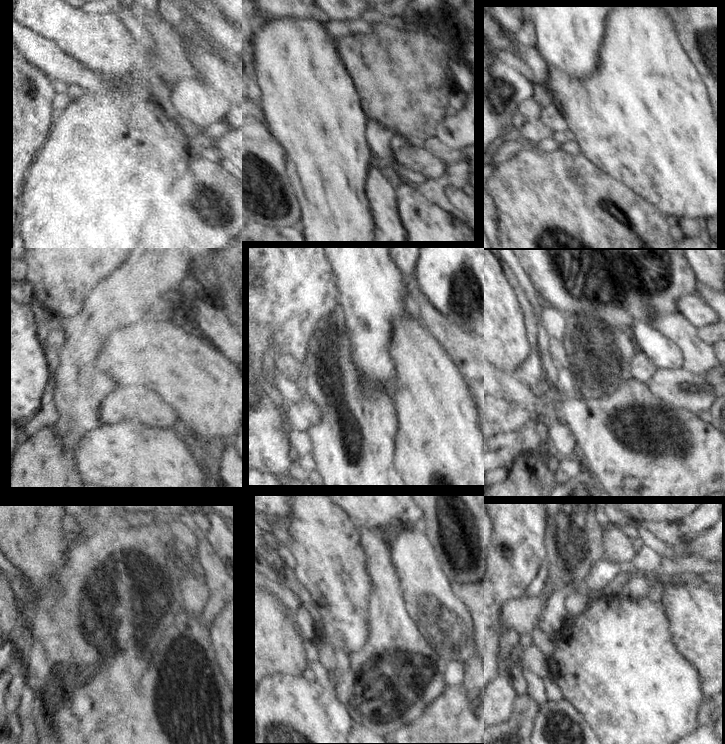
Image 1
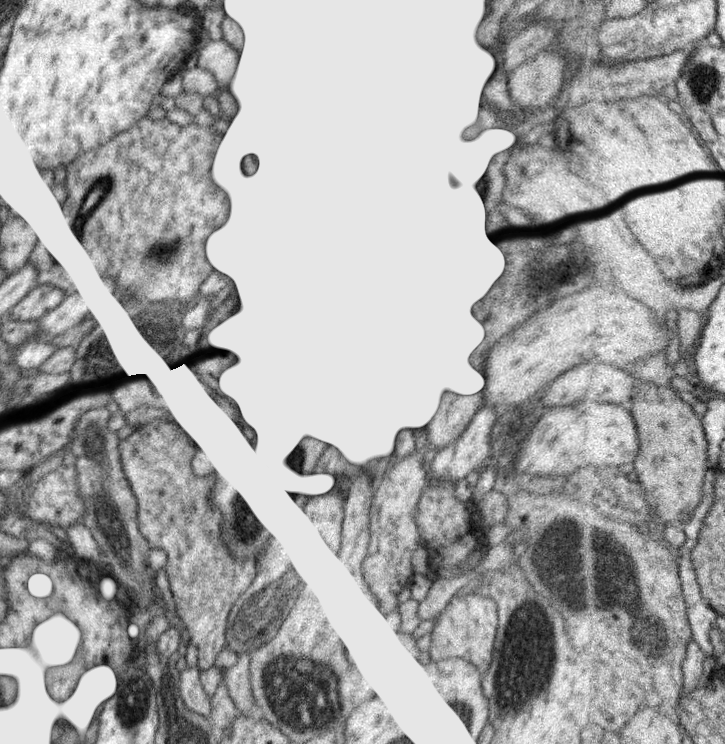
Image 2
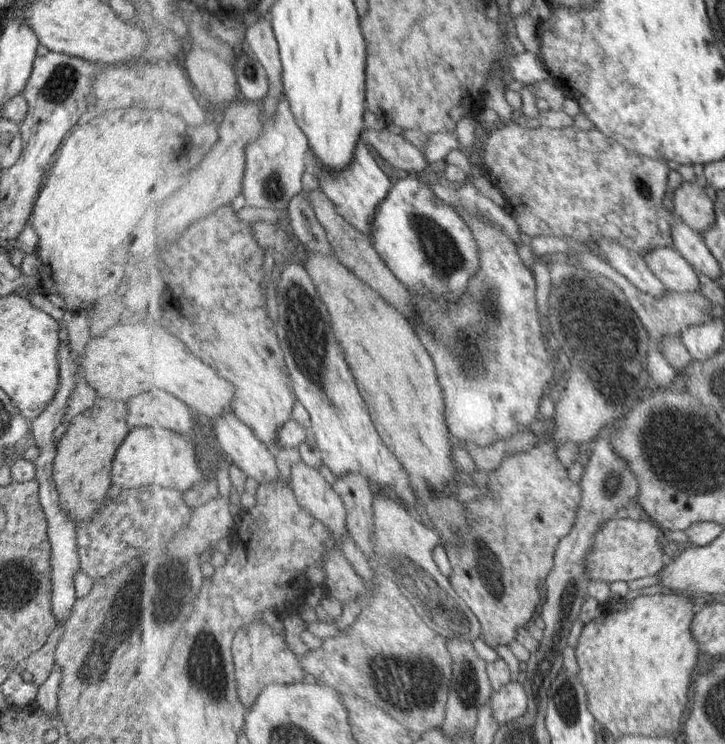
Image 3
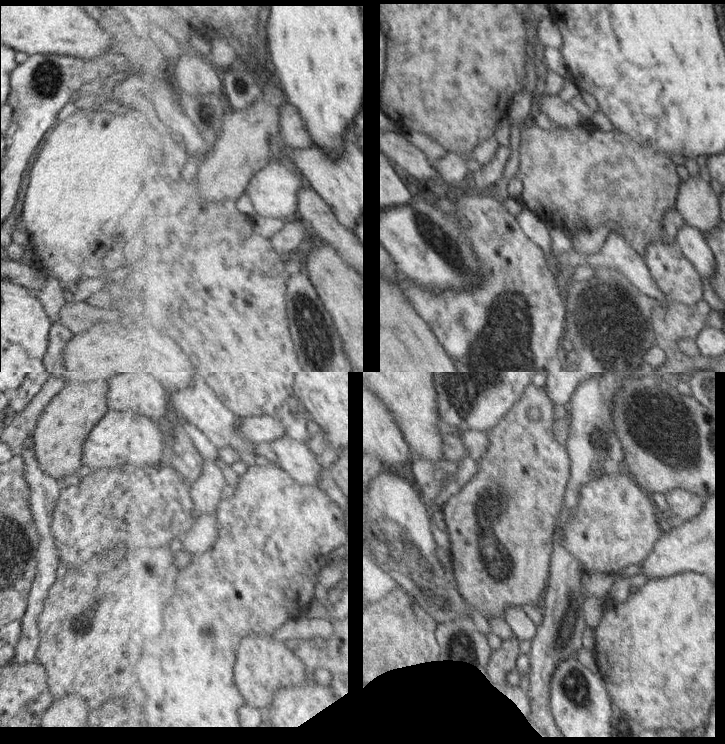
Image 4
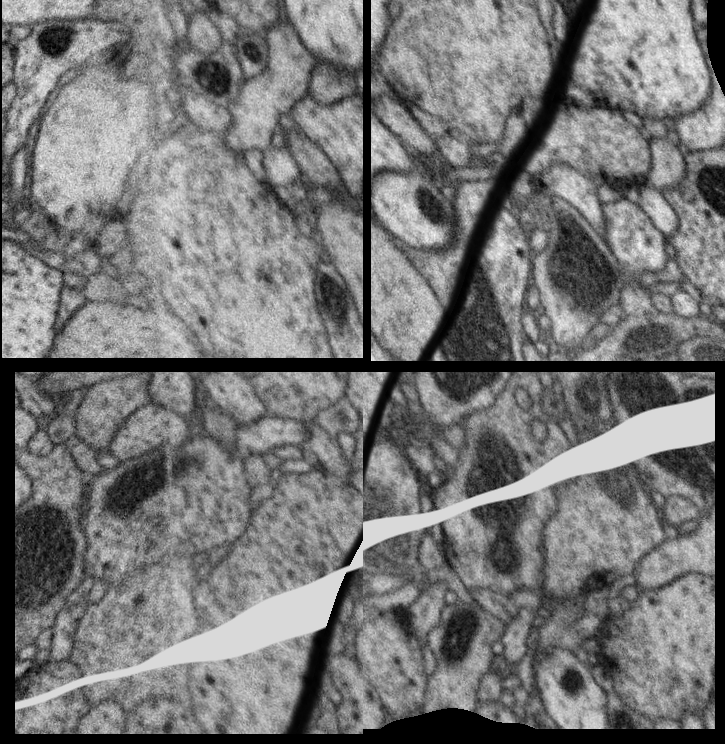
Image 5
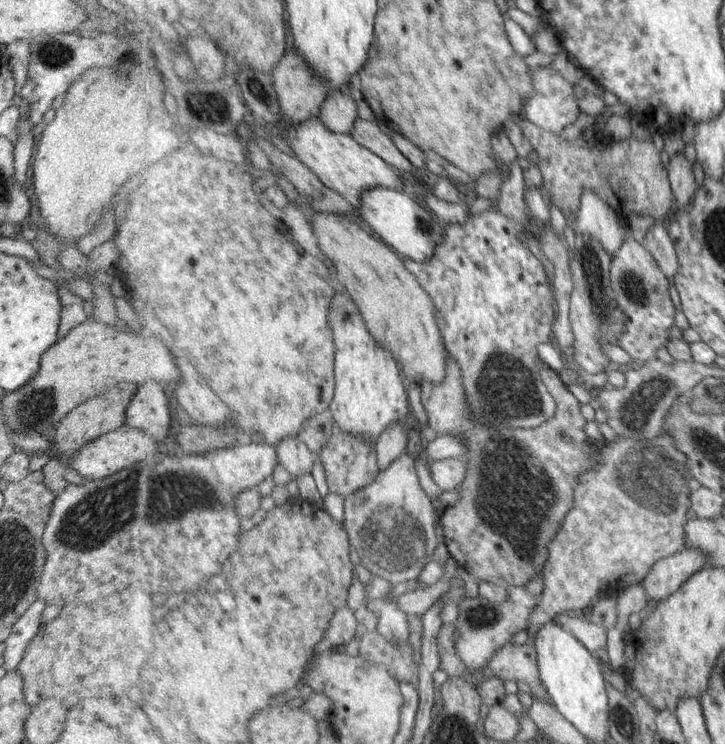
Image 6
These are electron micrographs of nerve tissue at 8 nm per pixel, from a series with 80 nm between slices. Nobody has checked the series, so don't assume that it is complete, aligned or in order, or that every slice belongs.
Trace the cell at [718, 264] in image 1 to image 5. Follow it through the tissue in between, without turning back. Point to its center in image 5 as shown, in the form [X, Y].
[670, 167]

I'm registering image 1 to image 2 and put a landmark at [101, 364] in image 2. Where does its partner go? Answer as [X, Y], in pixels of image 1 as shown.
[610, 358]

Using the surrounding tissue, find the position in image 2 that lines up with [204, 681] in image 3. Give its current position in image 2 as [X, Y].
[523, 655]

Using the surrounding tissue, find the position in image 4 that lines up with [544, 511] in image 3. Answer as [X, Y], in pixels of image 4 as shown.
[535, 485]

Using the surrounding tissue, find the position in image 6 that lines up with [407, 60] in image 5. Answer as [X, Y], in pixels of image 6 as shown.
[381, 91]

